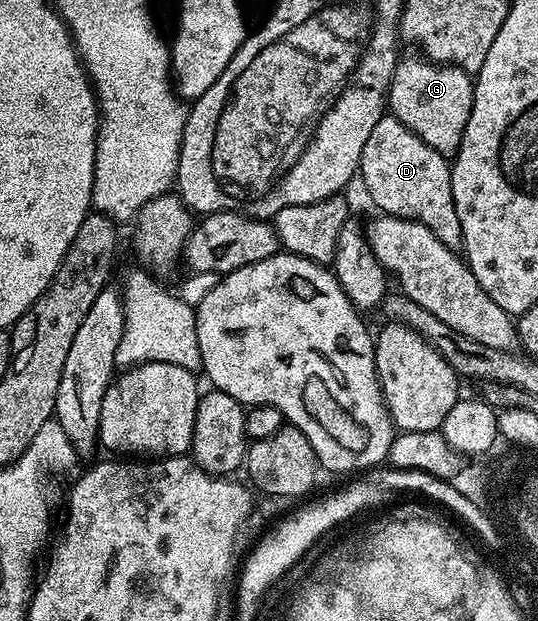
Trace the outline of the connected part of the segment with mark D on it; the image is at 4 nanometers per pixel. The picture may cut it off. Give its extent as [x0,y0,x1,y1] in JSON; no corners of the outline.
[358,115,463,251]

